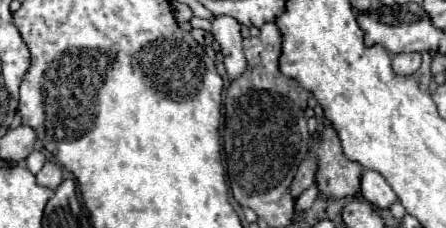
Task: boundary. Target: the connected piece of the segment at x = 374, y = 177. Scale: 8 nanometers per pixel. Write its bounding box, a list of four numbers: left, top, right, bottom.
[361,169,397,209]

